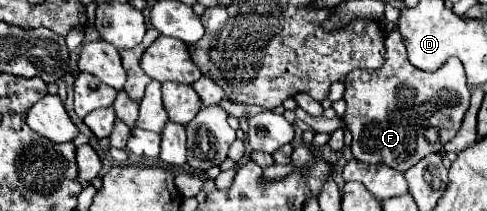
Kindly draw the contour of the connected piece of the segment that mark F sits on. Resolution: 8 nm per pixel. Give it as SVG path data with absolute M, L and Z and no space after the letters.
M398 31L386 37L386 55L380 69L354 69L346 77L346 113L344 123L352 133L352 155L362 163L384 163L398 171L408 171L430 153L440 153L442 147L458 133L464 113L470 105L470 89L460 59L450 57L438 71L418 71L406 57L406 47Z

